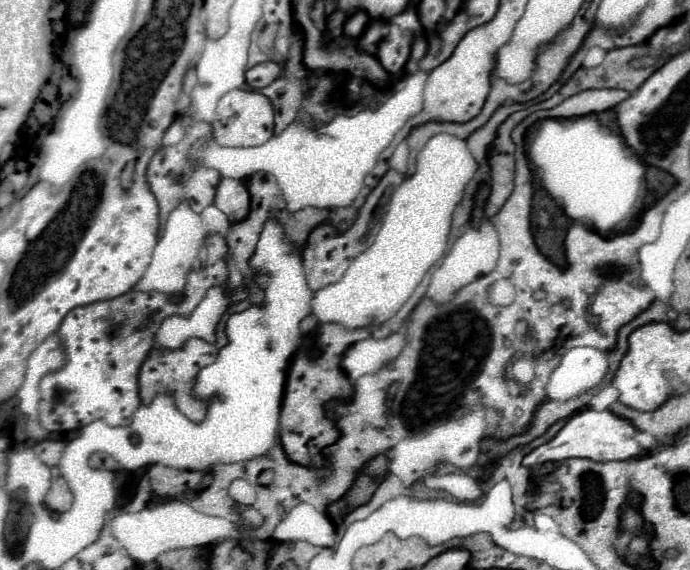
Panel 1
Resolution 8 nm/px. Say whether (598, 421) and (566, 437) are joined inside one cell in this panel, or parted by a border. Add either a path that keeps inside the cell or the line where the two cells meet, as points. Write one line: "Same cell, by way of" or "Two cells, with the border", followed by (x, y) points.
Same cell, by way of (583, 430)

